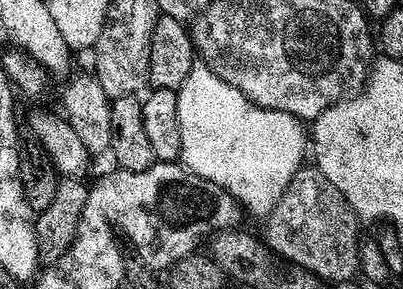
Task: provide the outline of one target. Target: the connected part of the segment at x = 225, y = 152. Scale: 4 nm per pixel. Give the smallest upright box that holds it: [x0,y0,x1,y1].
[177,62,309,210]

